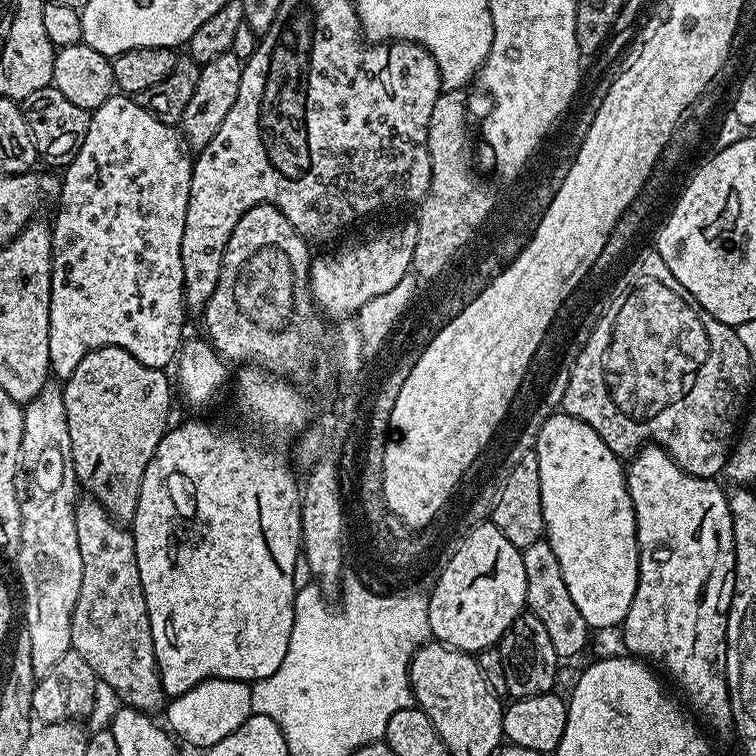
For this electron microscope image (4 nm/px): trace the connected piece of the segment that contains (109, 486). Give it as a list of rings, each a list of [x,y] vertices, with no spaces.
[[[99,348],[78,362],[74,374],[63,381],[62,391],[66,402],[66,422],[70,426],[70,446],[77,485],[83,491],[85,488],[88,491],[85,493],[97,500],[113,520],[131,522],[138,510],[138,494],[142,490],[146,466],[150,466],[150,458],[154,458],[158,442],[162,442],[170,427],[168,415],[172,412],[174,384],[169,373],[163,368],[151,368],[138,362],[134,354],[121,348]]]

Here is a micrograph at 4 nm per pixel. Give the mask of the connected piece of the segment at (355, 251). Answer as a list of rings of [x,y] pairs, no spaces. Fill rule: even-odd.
[[[415,222],[388,228],[369,240],[348,244],[337,252],[324,252],[308,265],[308,284],[312,287],[312,298],[325,317],[355,314],[375,295],[385,294],[402,277],[410,272],[414,258],[414,242],[418,242],[418,226]]]

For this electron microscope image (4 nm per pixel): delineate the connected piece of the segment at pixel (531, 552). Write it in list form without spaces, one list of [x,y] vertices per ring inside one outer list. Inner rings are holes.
[[[547,539],[534,542],[534,546],[523,549],[526,566],[526,605],[527,611],[533,612],[546,626],[546,634],[550,634],[550,642],[554,646],[557,657],[576,656],[588,644],[590,629],[586,618],[582,618],[582,610],[574,606],[574,598],[570,598],[570,590],[566,590],[566,578],[562,578],[562,566],[558,566],[558,558],[548,545]]]

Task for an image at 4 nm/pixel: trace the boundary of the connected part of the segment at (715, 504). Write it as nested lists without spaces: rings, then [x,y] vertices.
[[[659,446],[641,448],[627,461],[626,475],[630,502],[636,515],[640,565],[634,602],[630,602],[630,610],[622,625],[624,644],[628,647],[625,649],[649,665],[660,664],[659,671],[676,683],[675,691],[688,699],[687,707],[697,717],[704,716],[705,722],[716,732],[724,732],[727,728],[729,731],[733,722],[726,678],[726,630],[732,591],[736,585],[736,551],[732,511],[725,489],[720,489],[715,479],[691,476],[672,461],[665,448]]]

